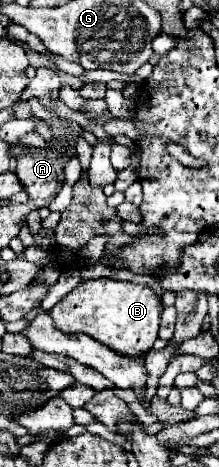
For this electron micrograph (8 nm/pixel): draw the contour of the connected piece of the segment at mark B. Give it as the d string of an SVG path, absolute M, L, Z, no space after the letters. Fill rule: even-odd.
M112 278L84 280L50 310L50 316L62 332L82 332L122 356L142 358L158 338L160 300L146 284Z

